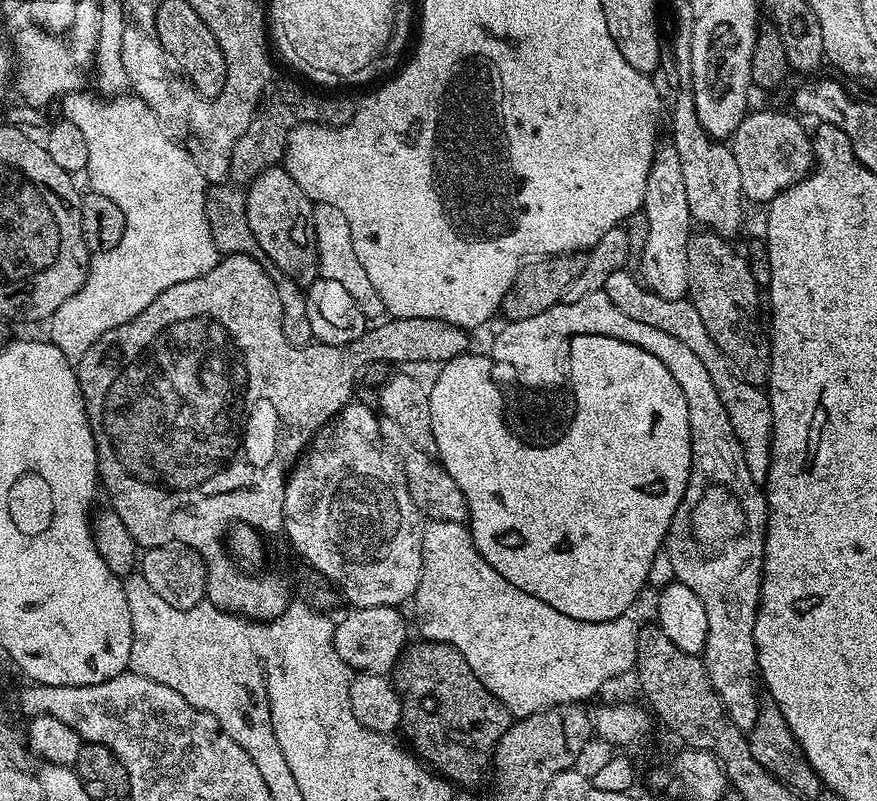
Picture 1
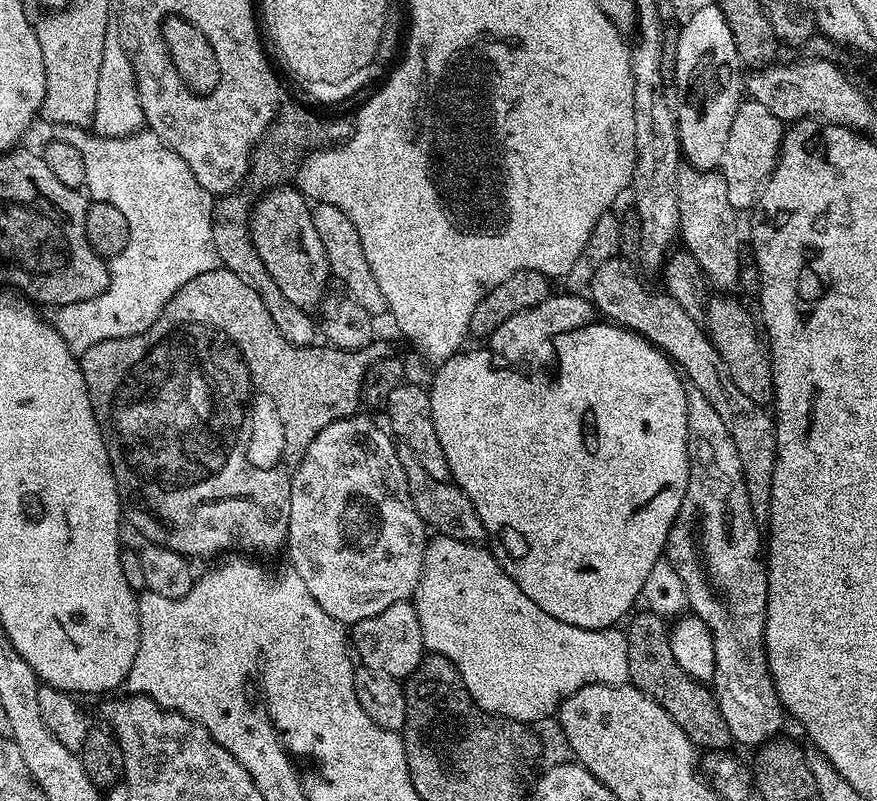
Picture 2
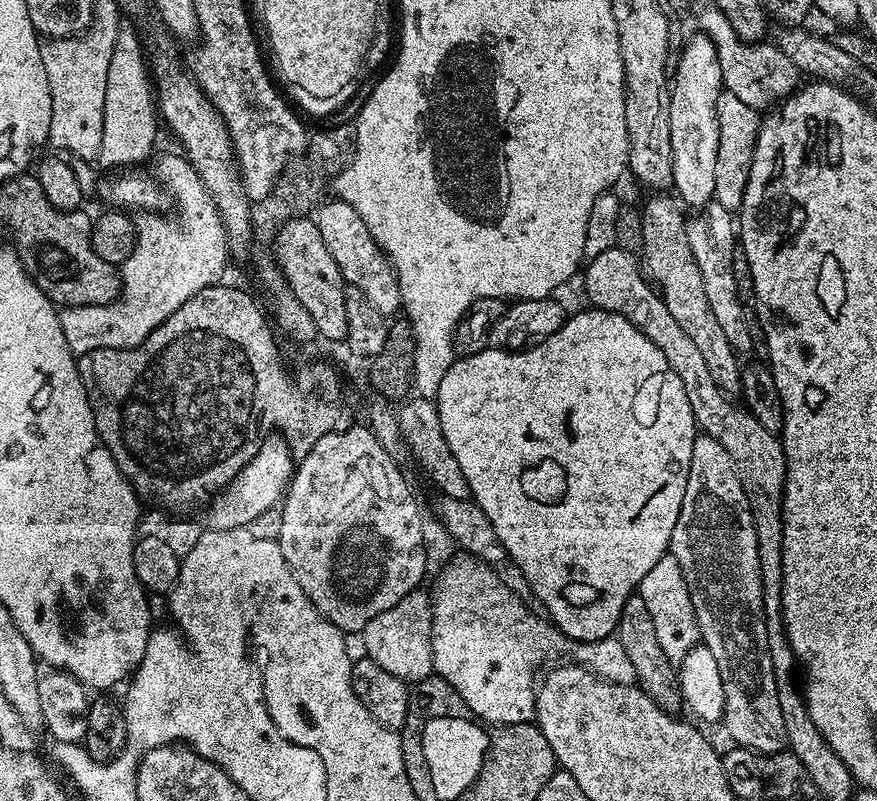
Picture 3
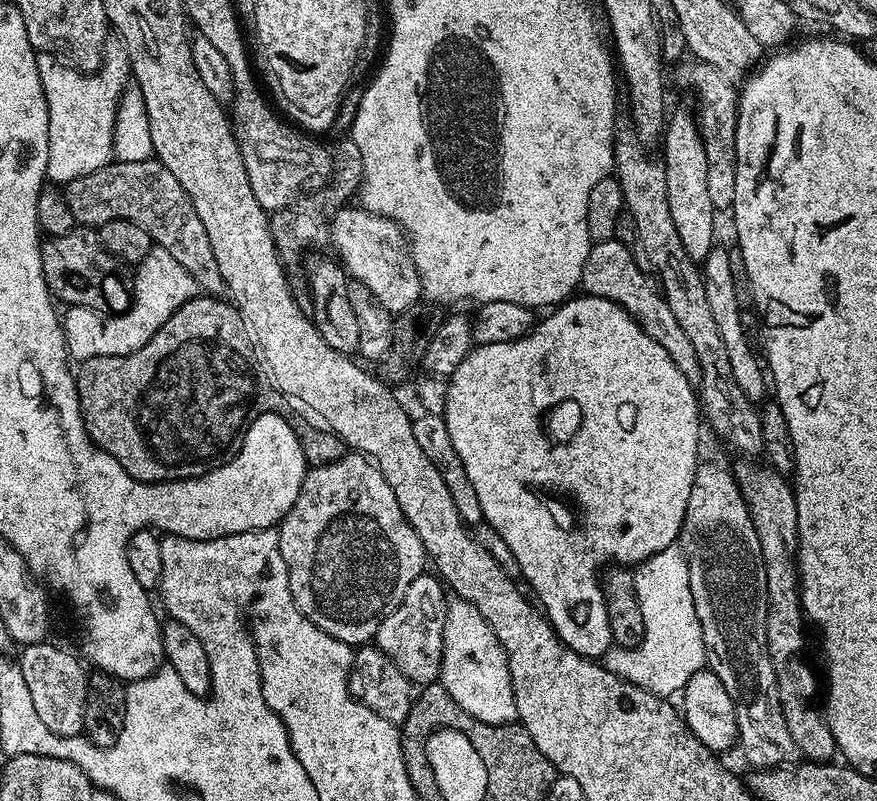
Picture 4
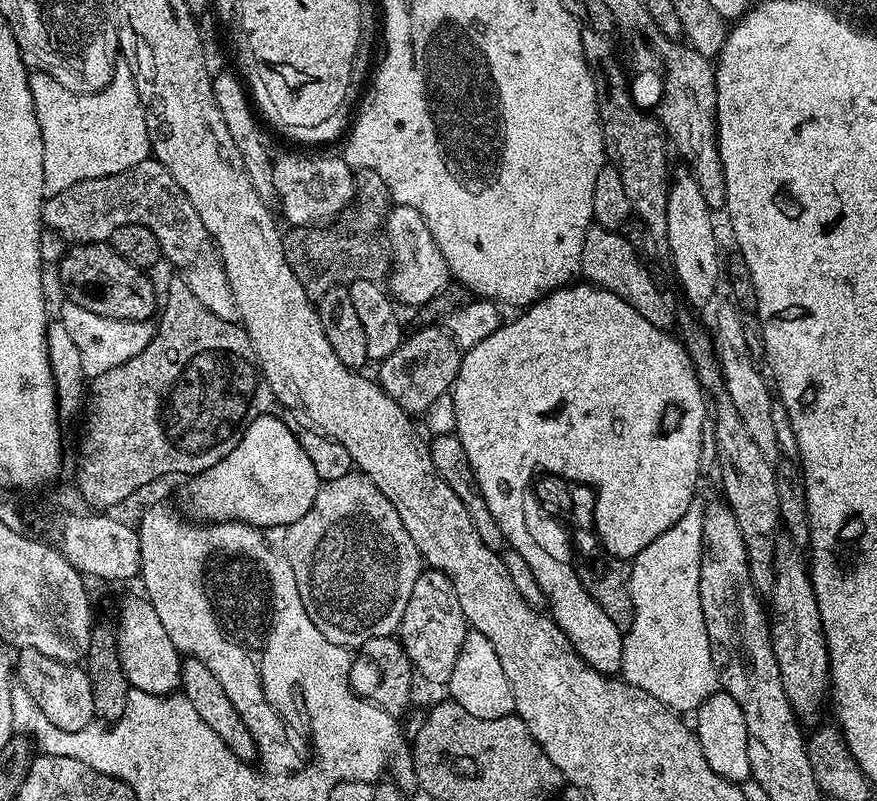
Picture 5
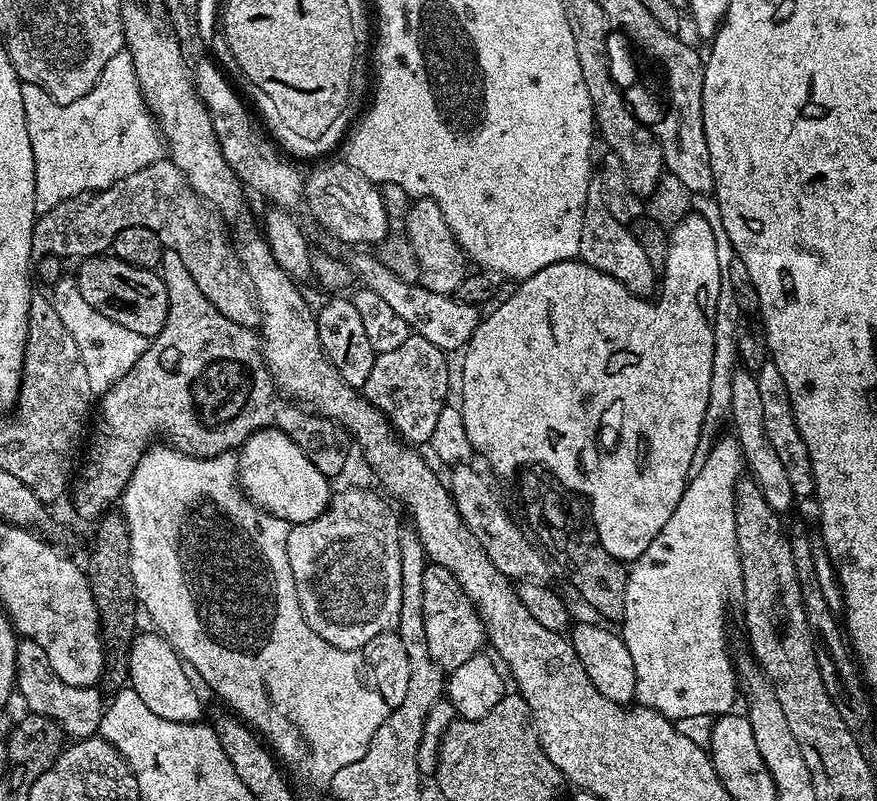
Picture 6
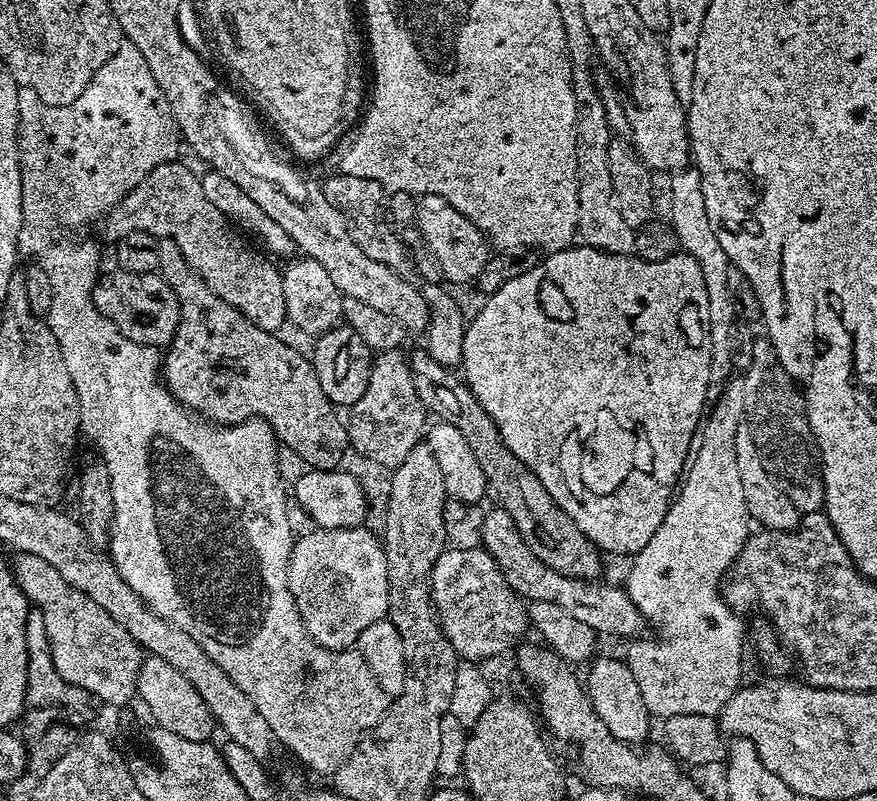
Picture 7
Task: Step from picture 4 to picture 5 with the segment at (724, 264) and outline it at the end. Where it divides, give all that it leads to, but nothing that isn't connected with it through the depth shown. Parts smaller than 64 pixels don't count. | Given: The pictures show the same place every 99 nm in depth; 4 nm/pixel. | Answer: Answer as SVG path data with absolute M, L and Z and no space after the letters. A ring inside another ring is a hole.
M727 302L717 310L716 332L714 331L716 357L720 362L726 394L730 394L730 402L734 402L734 410L742 417L742 423L749 431L750 438L754 438L754 446L758 446L758 450L762 450L762 454L766 454L768 460L776 462L781 459L782 453L770 415L774 392L766 376L764 381L763 374L756 369L756 360L752 357L752 348L748 345L748 336L744 333L744 324L740 319L742 319L741 313L732 302Z

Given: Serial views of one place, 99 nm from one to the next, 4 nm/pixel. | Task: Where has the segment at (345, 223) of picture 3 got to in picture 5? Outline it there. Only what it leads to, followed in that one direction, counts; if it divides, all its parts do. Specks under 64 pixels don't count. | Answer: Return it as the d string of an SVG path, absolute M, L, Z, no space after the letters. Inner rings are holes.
M396 204L389 211L382 232L394 257L390 264L390 275L386 280L386 288L393 301L413 306L430 302L430 298L434 298L438 290L448 285L450 273L440 253L440 247L434 242L422 214L418 214L414 206Z

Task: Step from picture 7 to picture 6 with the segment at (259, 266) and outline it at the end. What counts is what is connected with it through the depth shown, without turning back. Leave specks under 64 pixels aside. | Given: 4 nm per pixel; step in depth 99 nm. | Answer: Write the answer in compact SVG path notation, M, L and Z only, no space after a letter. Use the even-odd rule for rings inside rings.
M171 159L155 160L150 166L142 170L134 170L134 174L126 174L118 182L98 192L83 192L60 200L54 207L41 211L36 217L36 225L32 231L33 257L58 256L68 258L83 258L85 256L99 256L111 249L118 230L126 230L126 226L146 226L146 230L154 230L158 234L161 244L165 248L174 250L178 258L190 270L190 278L194 278L198 290L206 294L210 306L218 310L218 314L230 318L230 322L238 322L238 326L256 330L260 326L260 307L256 304L256 297L252 294L252 285L248 276L236 257L235 247L230 246L230 232L219 212L212 205L207 204L200 195L186 182L182 170L172 164Z

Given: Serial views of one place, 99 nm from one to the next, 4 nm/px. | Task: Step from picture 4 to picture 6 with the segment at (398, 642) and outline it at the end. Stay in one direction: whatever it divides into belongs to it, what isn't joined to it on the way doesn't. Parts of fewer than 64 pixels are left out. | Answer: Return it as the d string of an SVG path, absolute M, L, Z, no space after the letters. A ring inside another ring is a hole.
M429 563L422 578L422 610L424 611L424 625L426 626L426 646L430 658L445 673L450 674L462 662L470 662L485 647L484 624L476 608L466 598L462 586L441 564Z

